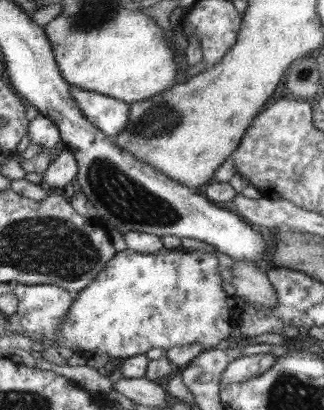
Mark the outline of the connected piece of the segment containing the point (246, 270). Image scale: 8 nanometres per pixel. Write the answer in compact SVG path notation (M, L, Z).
M235 260L232 266L232 286L236 295L244 299L247 304L256 302L265 307L278 304L276 291L268 280L266 273L250 261Z

